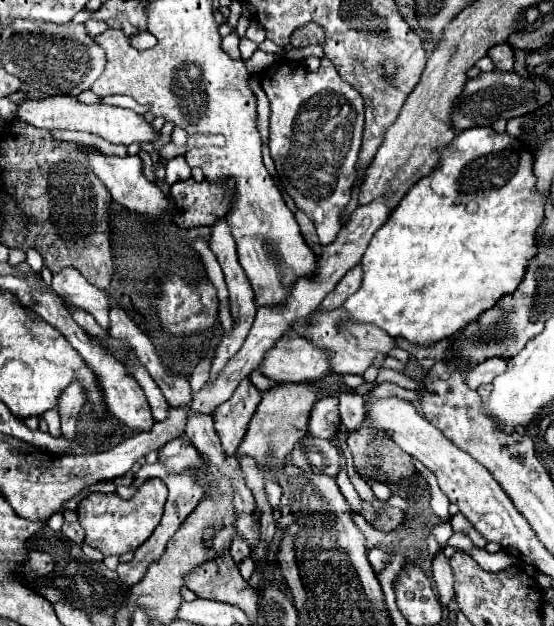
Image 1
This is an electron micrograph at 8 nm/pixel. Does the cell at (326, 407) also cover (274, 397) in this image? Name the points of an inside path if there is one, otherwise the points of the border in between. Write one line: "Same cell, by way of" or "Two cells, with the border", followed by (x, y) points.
Two cells, with the border (308, 435), (310, 413), (313, 411), (314, 405), (320, 399)

